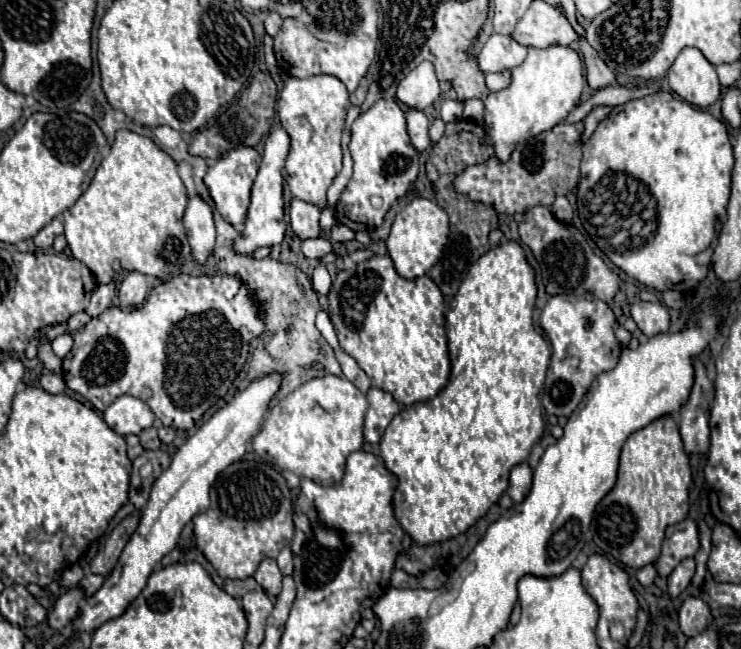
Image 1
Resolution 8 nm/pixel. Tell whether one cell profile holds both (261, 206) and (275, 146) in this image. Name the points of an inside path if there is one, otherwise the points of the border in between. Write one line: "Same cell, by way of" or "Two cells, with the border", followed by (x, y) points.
Same cell, by way of (266, 204), (265, 181), (268, 172)

